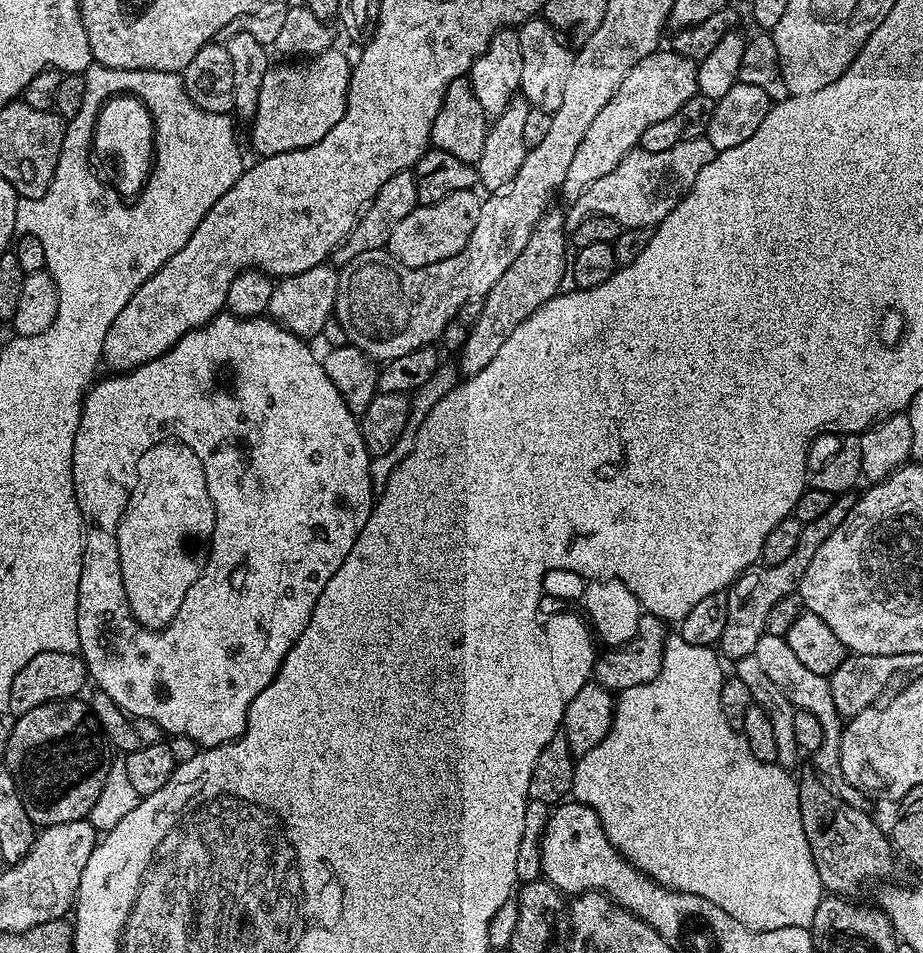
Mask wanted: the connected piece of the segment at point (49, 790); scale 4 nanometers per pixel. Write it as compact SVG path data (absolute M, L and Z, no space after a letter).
M73 698L34 706L34 710L26 710L26 714L15 717L8 729L8 745L2 754L2 760L18 782L26 814L30 814L32 821L40 828L88 818L94 804L98 802L102 788L106 786L108 770L114 761L112 756L108 757L110 745L100 731L91 707L82 701L83 699Z

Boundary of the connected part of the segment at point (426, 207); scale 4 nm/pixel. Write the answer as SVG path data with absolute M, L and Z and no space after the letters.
M475 191L455 192L442 198L442 202L420 204L413 212L406 214L398 226L394 226L394 234L390 234L386 245L387 251L398 262L411 268L430 266L458 254L458 250L466 246L474 230L474 222L478 222L481 197L476 195Z

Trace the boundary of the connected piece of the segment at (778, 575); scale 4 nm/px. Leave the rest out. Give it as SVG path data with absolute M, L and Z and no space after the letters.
M852 494L835 497L830 510L826 510L822 518L801 527L798 546L794 546L794 554L790 554L786 562L750 567L731 584L727 589L726 627L722 630L722 638L718 645L719 655L725 661L735 662L755 653L758 642L766 634L764 631L766 618L770 618L770 610L774 607L774 602L797 591L801 578L806 574L806 566L810 566L818 546L822 546L822 542L826 542L826 538L830 538L830 534L834 534L834 530L838 530L838 526L846 522L846 514L850 514L856 502L857 497Z

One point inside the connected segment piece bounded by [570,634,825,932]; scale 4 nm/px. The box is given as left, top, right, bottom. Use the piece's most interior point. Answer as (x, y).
(680, 795)

